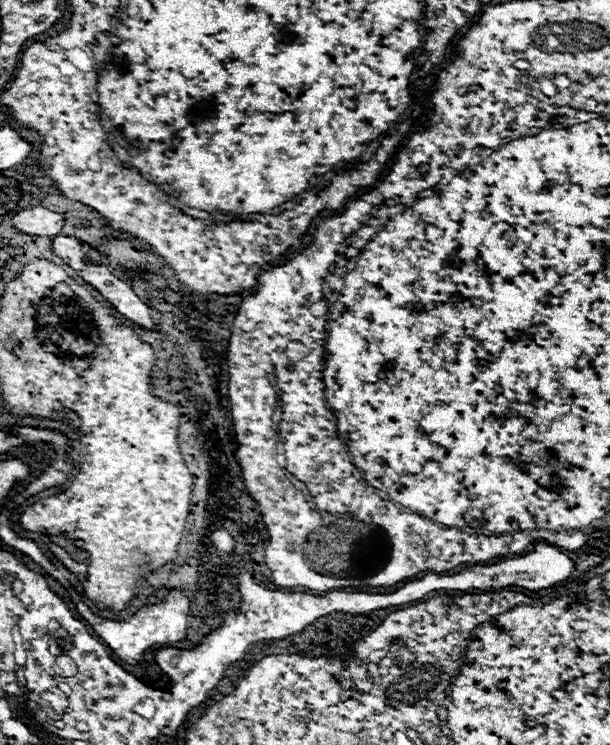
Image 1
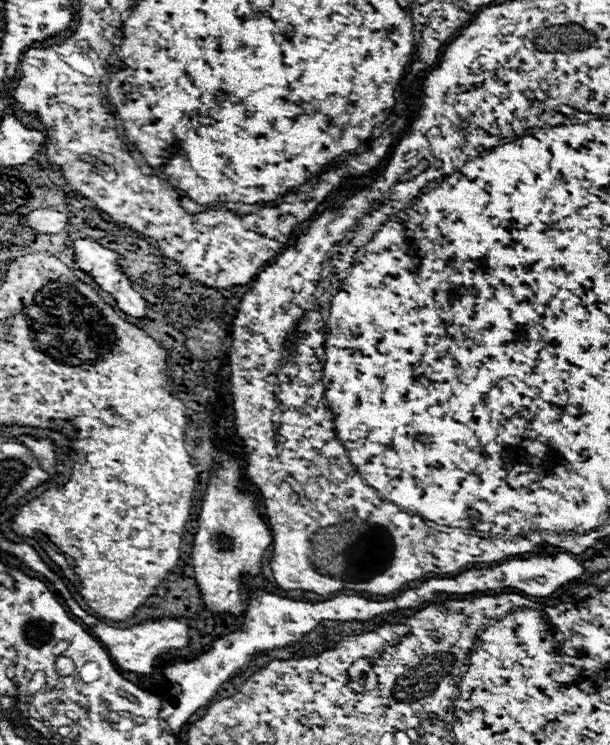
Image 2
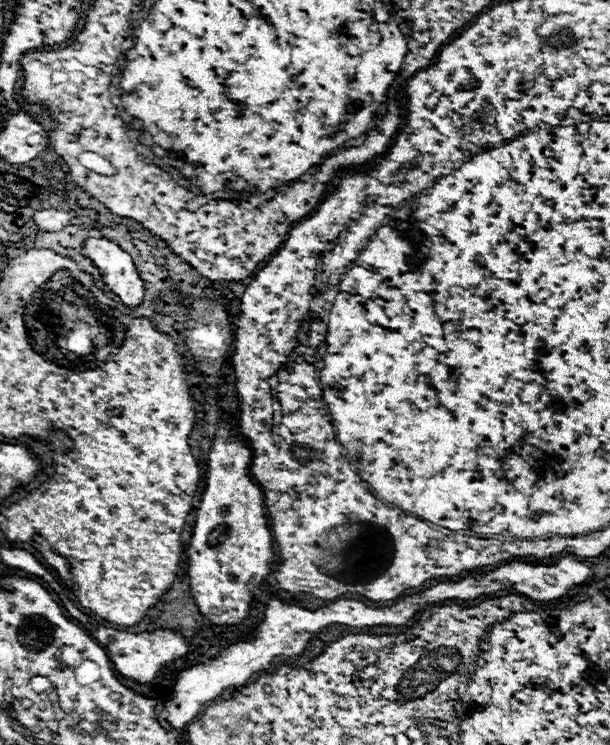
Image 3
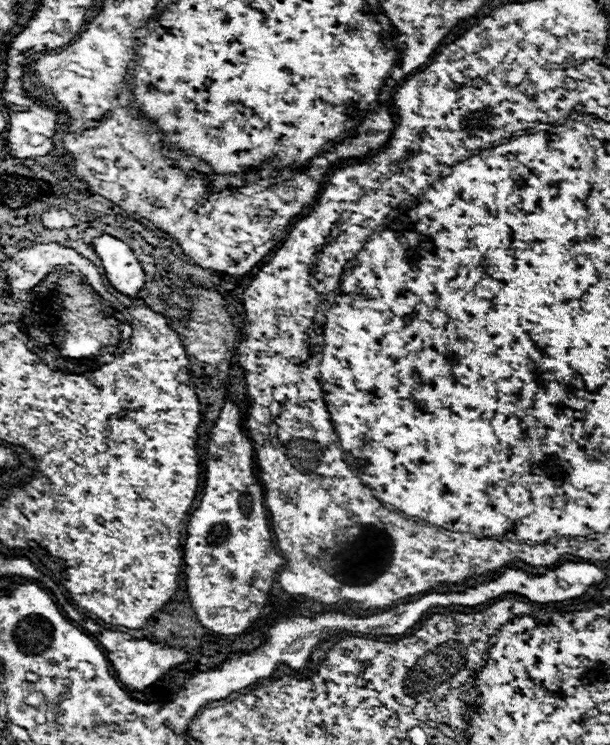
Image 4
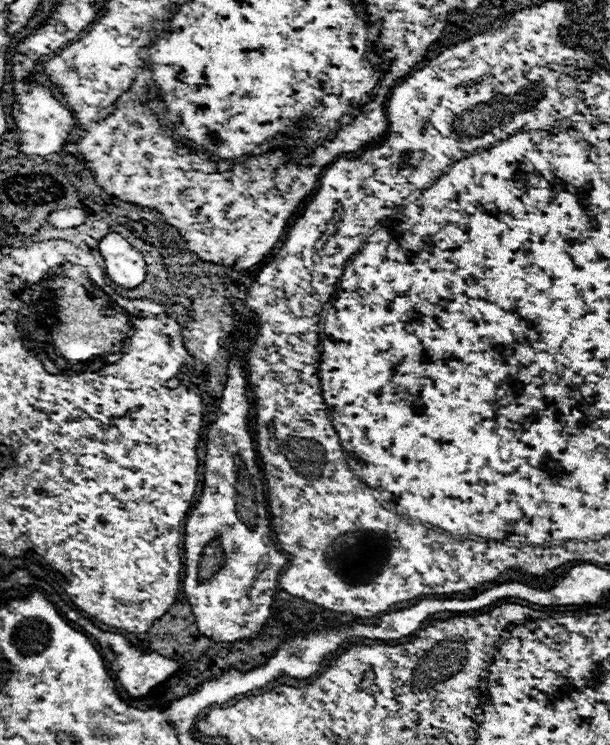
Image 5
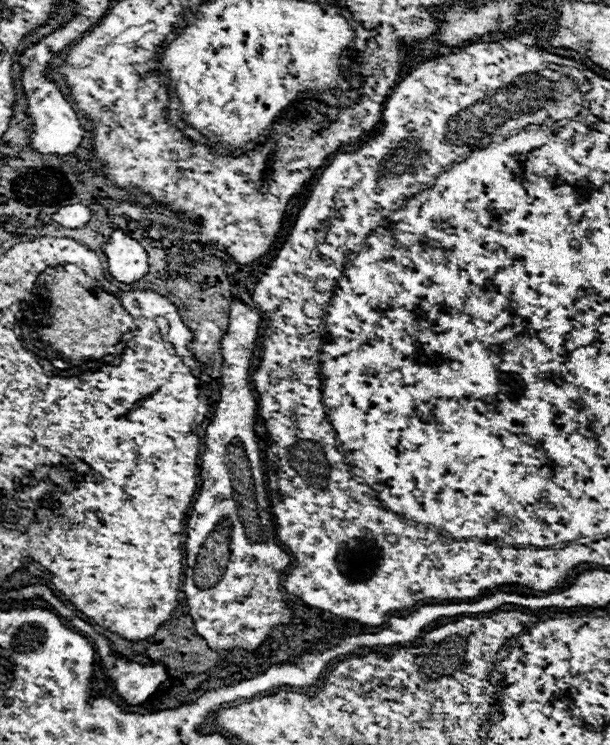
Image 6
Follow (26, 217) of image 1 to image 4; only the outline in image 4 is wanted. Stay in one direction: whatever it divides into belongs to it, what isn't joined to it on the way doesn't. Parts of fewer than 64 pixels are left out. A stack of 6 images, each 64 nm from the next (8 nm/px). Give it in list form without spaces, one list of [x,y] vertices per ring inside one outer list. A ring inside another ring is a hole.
[[[50,210],[50,212],[44,212],[42,214],[42,224],[46,228],[62,230],[62,228],[76,226],[76,218],[70,212],[66,212],[66,210]]]

